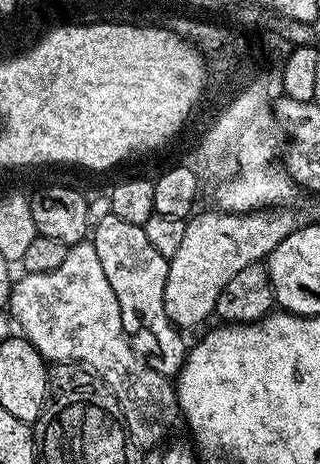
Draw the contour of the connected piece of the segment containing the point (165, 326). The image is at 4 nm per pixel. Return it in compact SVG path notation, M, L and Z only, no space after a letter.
M107 212L105 216L93 222L92 240L104 267L104 275L108 275L112 291L116 291L120 319L130 346L149 369L156 370L167 379L173 378L186 361L188 341L168 319L168 311L164 311L164 283L168 279L170 262L160 255L160 251L152 248L152 243L148 243L148 235L144 235L142 226L127 223L112 212Z

